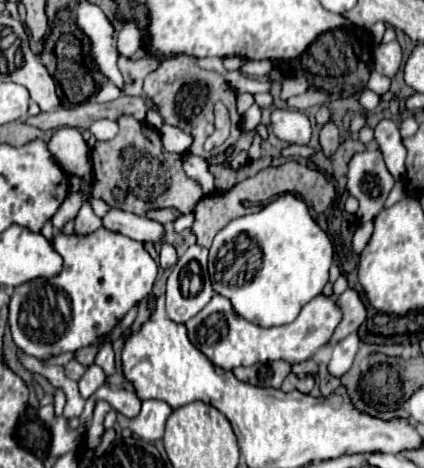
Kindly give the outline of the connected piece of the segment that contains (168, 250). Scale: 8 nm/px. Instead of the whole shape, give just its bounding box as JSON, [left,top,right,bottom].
[159,244,177,268]

